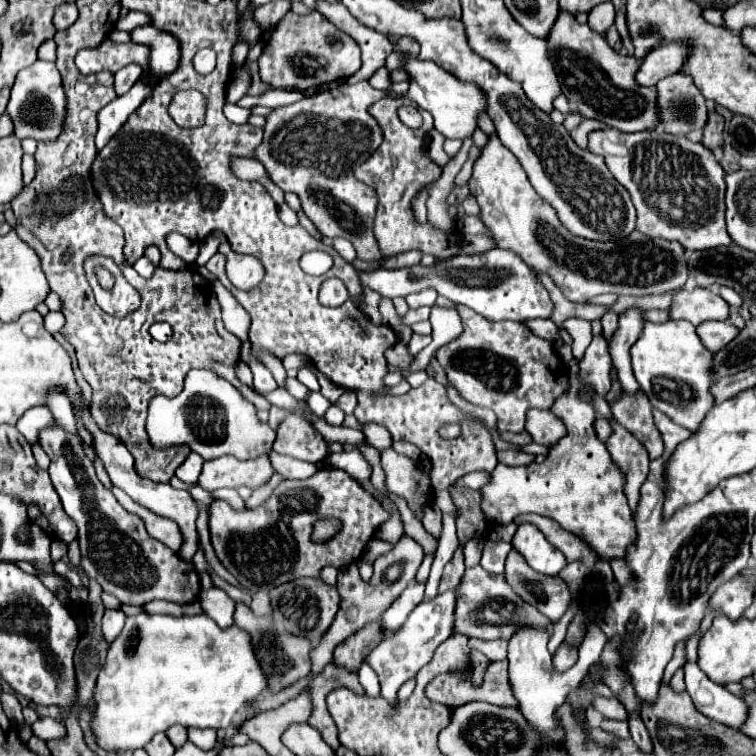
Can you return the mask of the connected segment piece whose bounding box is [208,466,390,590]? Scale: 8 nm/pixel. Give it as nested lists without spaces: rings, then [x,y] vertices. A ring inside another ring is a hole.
[[[320,468],[306,480],[284,480],[266,504],[236,512],[224,500],[214,500],[208,508],[210,540],[224,568],[246,588],[260,590],[280,586],[302,576],[318,576],[324,566],[342,568],[356,562],[376,528],[390,514],[372,492],[340,468]],[[334,516],[342,528],[326,542],[312,542],[314,522]]]

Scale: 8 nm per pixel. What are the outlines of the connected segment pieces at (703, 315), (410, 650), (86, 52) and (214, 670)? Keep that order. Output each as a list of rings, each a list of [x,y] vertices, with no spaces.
[[[696,288],[692,292],[678,292],[670,306],[674,320],[688,320],[694,326],[708,320],[728,320],[728,304],[708,288]]]
[[[456,588],[438,594],[432,600],[420,602],[414,612],[408,616],[408,620],[388,638],[384,638],[368,656],[366,664],[378,674],[380,686],[382,686],[382,698],[386,698],[390,704],[398,704],[398,688],[408,680],[414,678],[416,672],[432,660],[432,652],[448,638],[452,636],[452,624],[454,624],[454,610],[456,610]]]
[[[109,36],[105,38],[100,48],[82,48],[76,54],[76,66],[82,74],[109,71],[113,75],[120,68],[138,63],[142,66],[142,74],[146,72],[150,49],[132,41],[114,43]]]
[[[166,614],[128,616],[120,636],[110,644],[106,664],[98,674],[94,690],[96,708],[90,718],[90,730],[96,744],[106,752],[134,752],[144,748],[156,732],[166,732],[172,724],[216,730],[228,728],[238,708],[244,706],[246,700],[254,700],[264,686],[266,678],[254,656],[250,636],[238,626],[222,630],[204,614],[180,618]]]

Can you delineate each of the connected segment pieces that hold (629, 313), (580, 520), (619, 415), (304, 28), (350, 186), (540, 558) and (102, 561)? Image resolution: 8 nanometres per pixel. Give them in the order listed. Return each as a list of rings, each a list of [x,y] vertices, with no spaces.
[[[628,308],[626,312],[620,314],[618,328],[612,334],[612,340],[610,340],[610,346],[608,346],[610,356],[612,356],[612,364],[616,366],[620,384],[626,392],[636,392],[640,388],[636,378],[632,376],[630,352],[628,350],[638,340],[642,328],[644,328],[644,310]]]
[[[580,360],[568,362],[568,388],[552,406],[552,412],[562,418],[568,434],[550,448],[548,458],[542,464],[506,466],[498,464],[492,472],[492,482],[482,488],[482,510],[490,522],[510,524],[518,514],[540,514],[556,520],[564,530],[582,536],[592,548],[606,560],[624,558],[628,544],[636,540],[636,528],[628,498],[624,492],[626,476],[622,468],[612,460],[606,444],[598,440],[594,430],[596,410],[592,398],[596,392],[580,380]]]
[[[620,392],[620,400],[616,400],[616,404],[610,404],[610,412],[614,420],[648,450],[650,460],[664,454],[664,442],[660,432],[654,428],[652,404],[648,396],[644,396],[642,392],[636,392],[636,396]]]
[[[318,10],[310,14],[288,12],[276,32],[268,38],[262,56],[258,58],[260,78],[272,88],[308,90],[320,86],[322,82],[332,82],[347,78],[360,70],[360,48],[342,30],[338,30],[328,18]]]
[[[368,80],[356,82],[356,84],[340,84],[336,88],[312,94],[296,104],[290,106],[282,106],[276,108],[270,116],[268,122],[264,126],[264,140],[262,144],[256,148],[256,158],[264,164],[264,168],[268,170],[270,178],[274,180],[276,186],[280,186],[284,192],[296,192],[302,200],[302,210],[304,214],[314,222],[314,226],[330,238],[346,238],[352,242],[352,246],[358,252],[358,258],[364,262],[376,262],[378,268],[402,268],[408,264],[418,264],[422,258],[420,250],[408,250],[396,256],[386,256],[380,252],[378,242],[374,238],[374,214],[378,208],[378,196],[376,192],[358,182],[354,178],[354,168],[358,164],[362,164],[372,152],[378,150],[378,146],[382,144],[382,128],[378,126],[378,122],[370,116],[368,108],[380,100],[386,98],[388,94],[382,90],[376,90],[368,84]]]
[[[534,524],[518,526],[512,538],[512,548],[520,552],[528,566],[540,574],[558,576],[558,572],[566,566],[566,556],[558,552]]]
[[[52,422],[48,428],[42,428],[40,434],[40,446],[44,452],[50,456],[50,478],[54,484],[54,490],[60,496],[60,502],[66,510],[66,514],[76,522],[78,526],[78,542],[80,542],[80,552],[82,552],[82,570],[86,572],[88,578],[96,580],[104,592],[116,596],[122,604],[146,604],[152,600],[168,600],[176,604],[190,604],[198,598],[200,594],[200,578],[196,584],[196,570],[192,564],[184,562],[178,558],[176,552],[172,552],[168,546],[162,542],[154,540],[144,526],[144,520],[138,518],[136,514],[124,510],[118,500],[112,496],[112,492],[98,480],[96,470],[92,460],[84,452],[82,438],[78,434],[72,434],[64,430],[58,422]]]

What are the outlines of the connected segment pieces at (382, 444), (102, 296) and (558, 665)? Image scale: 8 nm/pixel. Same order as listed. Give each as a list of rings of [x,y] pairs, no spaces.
[[[364,424],[362,432],[366,436],[366,442],[372,444],[374,448],[378,448],[378,450],[384,450],[384,448],[388,448],[392,444],[390,432],[380,424]]]
[[[100,256],[100,260],[104,260],[102,264],[116,276],[116,284],[112,292],[106,292],[102,288],[92,288],[94,296],[96,296],[96,304],[110,316],[116,318],[124,318],[128,314],[132,314],[138,306],[140,306],[140,294],[136,288],[132,288],[124,278],[122,278],[122,270],[120,266],[108,258],[108,256]]]
[[[560,644],[558,656],[554,656],[554,668],[558,672],[564,672],[564,670],[572,668],[576,664],[576,660],[578,660],[578,650],[580,650],[580,646],[570,648],[568,644]]]

